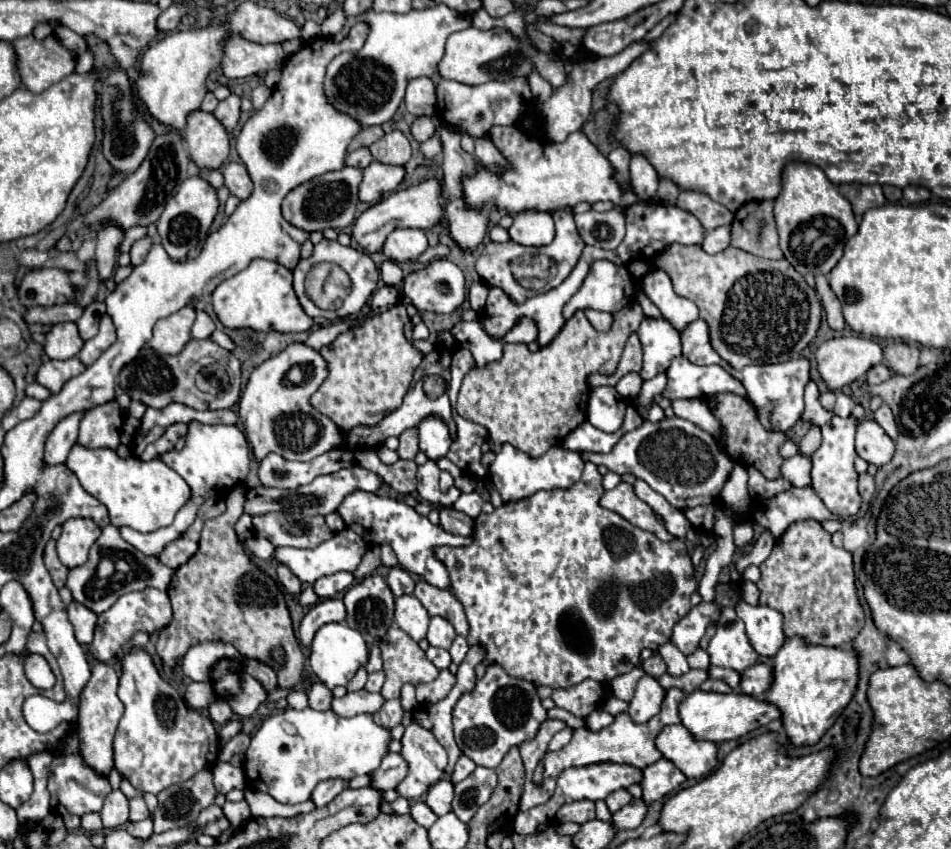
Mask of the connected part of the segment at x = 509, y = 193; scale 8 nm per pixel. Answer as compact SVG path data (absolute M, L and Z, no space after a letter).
M499 125L487 131L487 139L491 139L501 151L509 167L499 167L499 171L481 167L473 175L463 177L463 203L467 209L495 207L509 215L519 215L525 211L551 213L555 209L569 209L579 203L613 201L615 205L629 207L641 201L633 191L621 193L621 189L617 189L617 183L613 181L613 167L583 131L571 133L563 143L545 143L543 139L523 133L515 125Z

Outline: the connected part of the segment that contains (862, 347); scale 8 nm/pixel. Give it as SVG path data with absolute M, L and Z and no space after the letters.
M835 337L815 351L815 359L817 371L829 391L837 391L863 377L873 365L881 363L883 349L869 337Z

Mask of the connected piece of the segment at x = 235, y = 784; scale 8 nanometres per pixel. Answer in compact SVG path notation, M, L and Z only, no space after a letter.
M217 761L213 765L213 783L215 783L217 793L225 795L231 789L243 789L243 785L245 785L245 773L243 773L243 769L233 767L231 763Z

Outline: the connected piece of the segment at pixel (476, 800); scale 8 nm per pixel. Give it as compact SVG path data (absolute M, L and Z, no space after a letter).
M477 767L465 781L455 785L453 813L463 823L467 823L475 815L475 811L491 797L495 787L497 787L495 771L487 767Z

